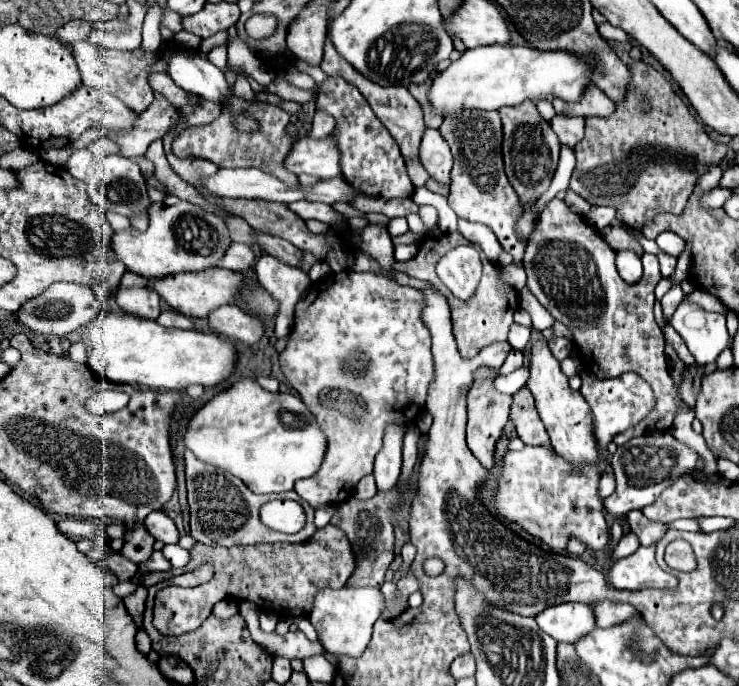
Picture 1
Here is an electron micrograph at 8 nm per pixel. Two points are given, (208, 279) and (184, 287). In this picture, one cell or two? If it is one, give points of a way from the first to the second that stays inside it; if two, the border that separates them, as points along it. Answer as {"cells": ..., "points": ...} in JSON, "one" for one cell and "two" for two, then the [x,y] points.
{"cells":"one","points":[[194,281]]}

